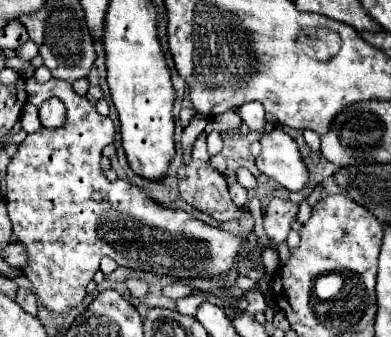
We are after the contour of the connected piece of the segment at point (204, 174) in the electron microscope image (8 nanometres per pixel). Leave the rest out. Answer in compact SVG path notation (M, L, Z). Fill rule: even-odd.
M202 132L196 142L192 144L192 160L189 165L182 165L178 170L178 187L182 198L186 198L186 202L190 206L194 206L200 212L206 212L208 216L212 216L218 222L226 222L226 220L238 220L242 216L242 210L236 208L230 200L228 194L228 184L225 177L216 172L210 166L210 154L206 150L206 134Z

